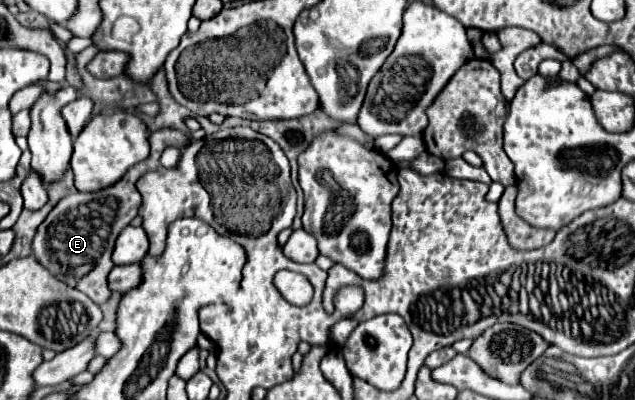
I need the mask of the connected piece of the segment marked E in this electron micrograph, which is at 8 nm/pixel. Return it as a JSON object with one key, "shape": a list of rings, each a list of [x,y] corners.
{"shape":[[[163,127],[151,133],[149,143],[151,155],[131,167],[115,185],[95,193],[73,193],[61,199],[61,203],[57,203],[57,207],[49,213],[49,219],[45,219],[45,225],[39,227],[33,239],[33,255],[37,257],[37,261],[41,261],[41,265],[45,265],[63,283],[83,291],[97,305],[103,305],[111,297],[107,275],[115,267],[115,263],[111,261],[115,241],[119,233],[139,215],[141,193],[135,187],[137,179],[147,171],[159,167],[159,157],[165,147],[183,149],[191,143],[191,139],[179,129]]]}

